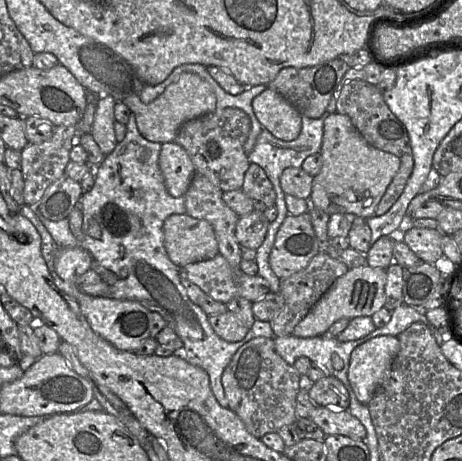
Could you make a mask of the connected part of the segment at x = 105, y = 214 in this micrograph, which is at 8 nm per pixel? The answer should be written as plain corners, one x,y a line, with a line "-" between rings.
131,112
126,126
126,135
118,142
111,153
94,170
94,185
79,198
82,213
81,235
75,237
81,247
86,249
99,265
108,269
115,277
114,284
109,285
107,298
115,300
132,300
140,303
151,312
160,314
182,340
181,356
190,364
202,368
210,379
211,390
223,408
229,408
222,385
222,374
236,351
245,343
227,342
212,329
207,314
188,297
179,277
177,267
168,257
164,246
163,224
173,214
185,214
185,198
172,197
165,186
159,168
161,144
145,139
139,132
136,116

